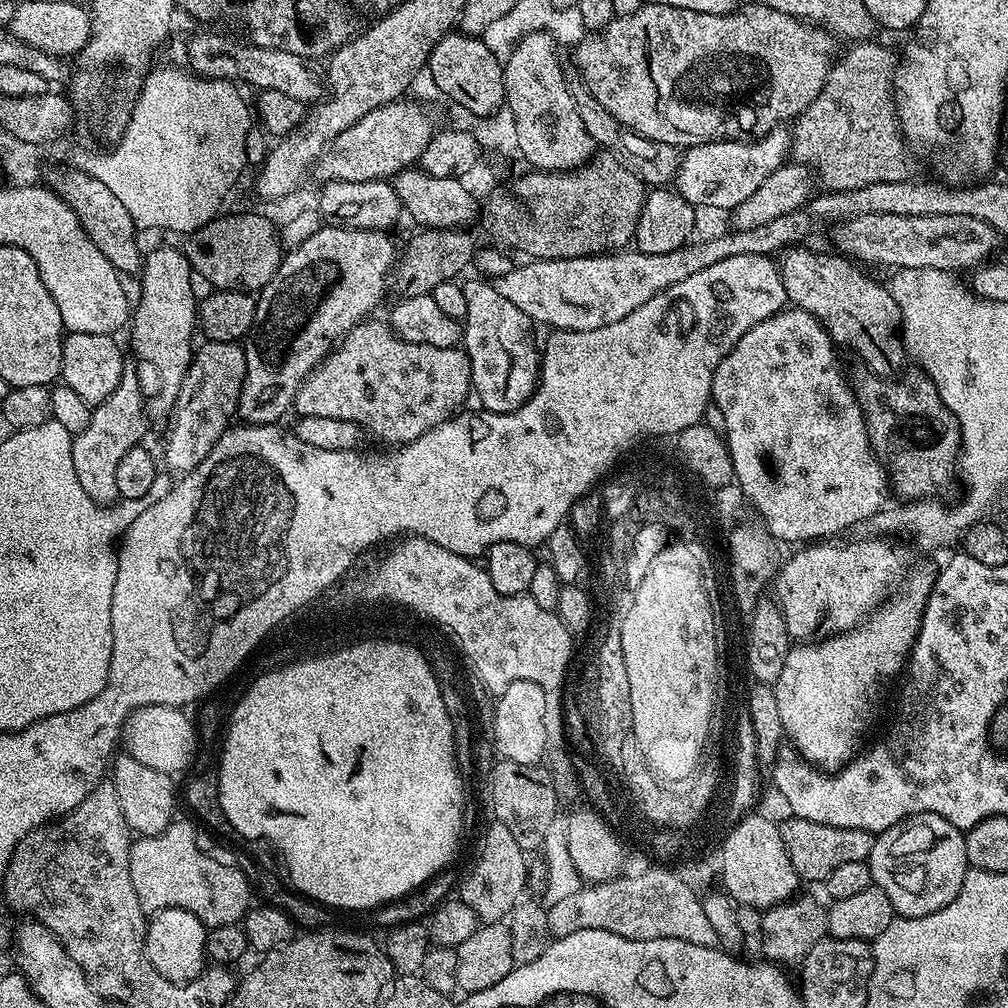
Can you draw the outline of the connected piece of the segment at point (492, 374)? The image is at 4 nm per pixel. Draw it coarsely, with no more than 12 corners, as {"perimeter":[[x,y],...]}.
{"perimeter":[[463,281],[462,347],[483,411],[533,396],[534,321],[495,283]]}

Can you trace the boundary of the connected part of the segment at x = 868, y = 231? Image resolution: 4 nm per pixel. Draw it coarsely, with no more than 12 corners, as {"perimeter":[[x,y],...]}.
{"perimeter":[[966,214],[835,221],[833,249],[887,270],[955,273],[1002,237]]}

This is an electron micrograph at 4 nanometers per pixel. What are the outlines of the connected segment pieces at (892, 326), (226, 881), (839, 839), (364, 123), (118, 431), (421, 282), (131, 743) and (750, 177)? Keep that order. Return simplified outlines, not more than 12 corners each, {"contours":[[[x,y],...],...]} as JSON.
{"contours":[[[788,248],[788,300],[869,373],[906,361],[898,302],[845,255]],[[181,818],[133,839],[145,914],[184,908],[240,924],[254,893],[235,863],[196,848]],[[794,815],[779,821],[801,881],[865,862],[876,836]],[[408,99],[342,130],[316,161],[324,182],[394,178],[434,135]],[[126,370],[72,437],[74,474],[99,504],[118,497],[118,462],[150,425]],[[424,228],[399,253],[396,296],[427,296],[473,263],[468,230]],[[142,706],[124,719],[122,748],[177,774],[198,729],[183,707]],[[792,133],[711,140],[680,157],[697,209],[746,202],[789,159]]]}

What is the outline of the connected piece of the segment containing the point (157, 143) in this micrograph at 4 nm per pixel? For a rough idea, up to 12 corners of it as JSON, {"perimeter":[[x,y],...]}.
{"perimeter":[[153,67],[78,166],[137,229],[191,234],[248,164],[233,81]]}

